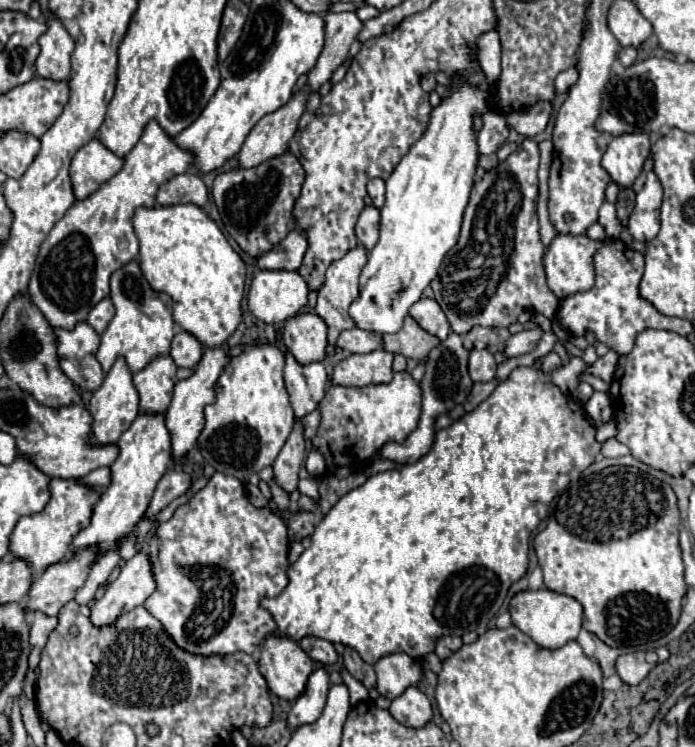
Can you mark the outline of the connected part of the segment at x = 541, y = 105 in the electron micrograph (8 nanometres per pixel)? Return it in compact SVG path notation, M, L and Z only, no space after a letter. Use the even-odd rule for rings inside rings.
M538 102L538 106L530 106L530 110L508 114L506 120L518 134L532 138L546 128L550 112L552 112L550 102Z

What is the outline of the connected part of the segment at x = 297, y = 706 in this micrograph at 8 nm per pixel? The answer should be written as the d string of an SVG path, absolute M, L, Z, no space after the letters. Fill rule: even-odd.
M318 668L308 676L304 692L296 698L296 702L292 704L292 710L288 714L288 726L292 730L302 724L318 720L318 716L322 714L324 704L326 704L328 688L330 688L330 682L328 682L328 674L324 668Z

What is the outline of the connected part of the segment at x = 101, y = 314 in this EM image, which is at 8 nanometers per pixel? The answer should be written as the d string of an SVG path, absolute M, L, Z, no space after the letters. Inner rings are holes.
M106 296L104 300L100 300L100 302L90 310L86 322L88 322L98 334L102 334L102 332L106 330L106 326L110 324L112 318L114 318L114 304L112 304L112 300Z

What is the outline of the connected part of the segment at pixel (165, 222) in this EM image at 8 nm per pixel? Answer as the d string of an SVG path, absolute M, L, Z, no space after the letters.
M196 204L140 206L134 214L134 230L140 240L140 262L154 290L172 296L174 322L190 334L198 334L202 346L226 342L240 324L246 264L228 244L218 224Z

